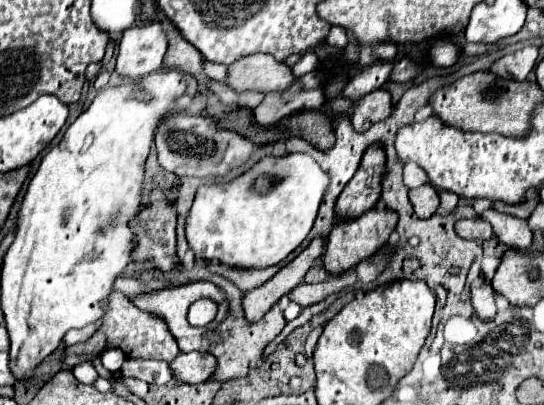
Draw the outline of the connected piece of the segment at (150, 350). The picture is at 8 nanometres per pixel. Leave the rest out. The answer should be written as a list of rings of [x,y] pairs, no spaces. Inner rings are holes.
[[[111,293],[105,313],[103,313],[103,323],[99,331],[85,343],[65,347],[65,355],[79,355],[79,353],[103,353],[109,347],[117,347],[125,353],[127,359],[165,359],[173,361],[179,355],[179,347],[171,331],[167,329],[167,323],[159,317],[153,317],[133,305],[131,299],[127,299],[123,293]]]

